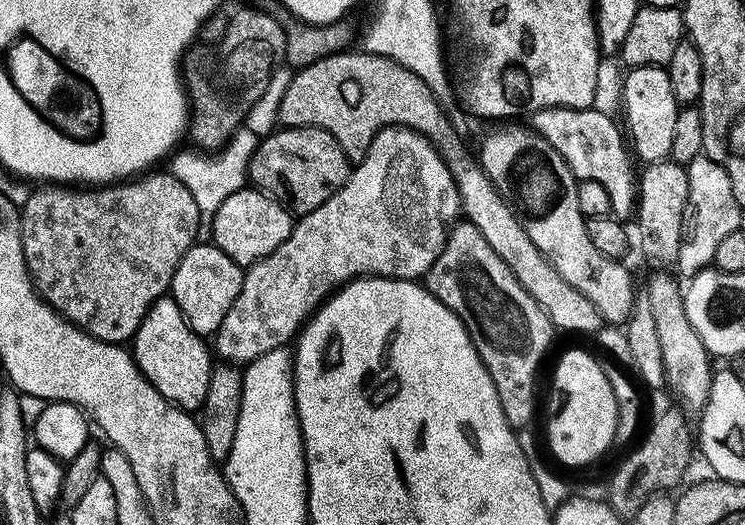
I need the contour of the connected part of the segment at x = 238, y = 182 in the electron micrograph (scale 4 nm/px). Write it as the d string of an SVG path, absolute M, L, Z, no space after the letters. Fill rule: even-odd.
M241 126L235 131L228 143L225 144L222 151L215 154L201 154L188 150L179 149L175 151L169 159L168 166L169 175L172 175L186 188L194 198L196 207L198 208L197 223L204 228L211 227L213 218L218 212L218 207L222 206L222 202L236 193L240 188L245 187L247 183L247 173L250 158L253 156L254 150L259 144L259 135L248 129L248 126Z

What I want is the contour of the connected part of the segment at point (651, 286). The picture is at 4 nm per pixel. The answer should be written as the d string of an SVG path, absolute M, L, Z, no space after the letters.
M656 274L649 282L646 295L654 310L654 326L658 326L658 342L661 343L664 355L665 385L681 400L679 403L685 413L699 414L704 411L704 404L709 400L714 375L714 368L708 365L710 353L706 350L702 338L698 338L696 331L690 326L690 318L686 318L681 285L678 286L674 281L662 276L665 275Z

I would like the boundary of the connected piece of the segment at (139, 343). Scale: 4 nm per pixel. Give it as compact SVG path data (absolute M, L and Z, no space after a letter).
M161 298L149 308L134 337L134 359L144 377L172 404L185 410L204 407L213 357L203 339L193 332L178 306L170 298Z

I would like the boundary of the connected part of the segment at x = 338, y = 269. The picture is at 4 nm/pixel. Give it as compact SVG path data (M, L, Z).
M411 128L382 129L372 140L368 153L364 155L363 160L351 169L347 182L330 199L322 202L322 206L318 206L318 210L303 213L293 223L290 238L286 238L286 242L282 242L282 246L278 246L278 250L274 250L265 260L260 260L245 271L242 290L238 294L234 306L230 306L222 326L217 330L214 337L214 343L216 343L216 348L214 344L215 355L217 357L220 355L219 359L221 361L231 362L237 366L247 366L262 354L272 352L275 348L284 348L287 345L287 340L289 339L289 343L299 333L302 325L320 307L329 293L357 278L382 276L393 280L419 281L421 278L427 277L439 256L436 252L436 159L440 156L439 150L425 136L418 135Z

